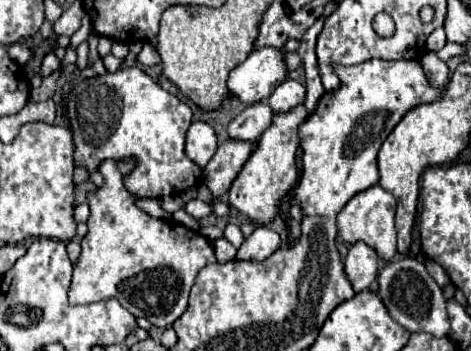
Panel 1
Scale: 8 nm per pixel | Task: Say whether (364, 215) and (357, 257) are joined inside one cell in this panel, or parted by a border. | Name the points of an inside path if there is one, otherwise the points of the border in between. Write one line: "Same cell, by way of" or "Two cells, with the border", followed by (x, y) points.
Two cells, with the border (349, 246), (356, 244), (356, 242), (364, 242), (364, 244), (367, 244), (376, 252), (379, 259)

